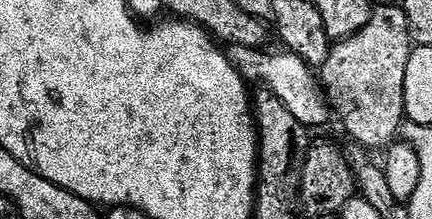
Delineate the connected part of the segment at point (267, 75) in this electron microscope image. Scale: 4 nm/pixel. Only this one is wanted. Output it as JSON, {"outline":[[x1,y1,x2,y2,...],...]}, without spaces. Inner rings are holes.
{"outline":[[236,44,226,45,225,51,244,80,248,82,256,80,259,86,273,93,277,98,281,98,281,102,285,102,285,107,291,111,293,118,297,118,297,122,304,124,308,130,315,130,333,120,333,109,316,69,310,68,292,52,286,50,267,52,268,50,263,48,250,48]]}

